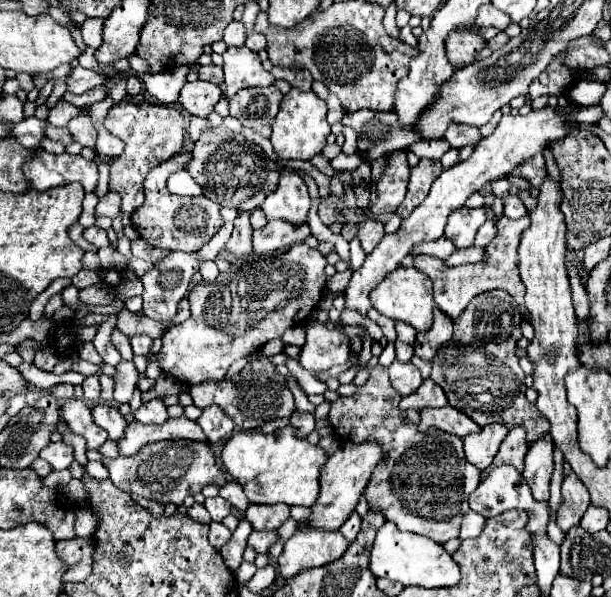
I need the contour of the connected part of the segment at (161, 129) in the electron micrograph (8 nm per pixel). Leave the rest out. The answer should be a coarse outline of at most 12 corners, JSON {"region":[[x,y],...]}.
{"region":[[123,101],[105,129],[125,141],[109,189],[143,205],[143,179],[183,151],[181,109]]}

